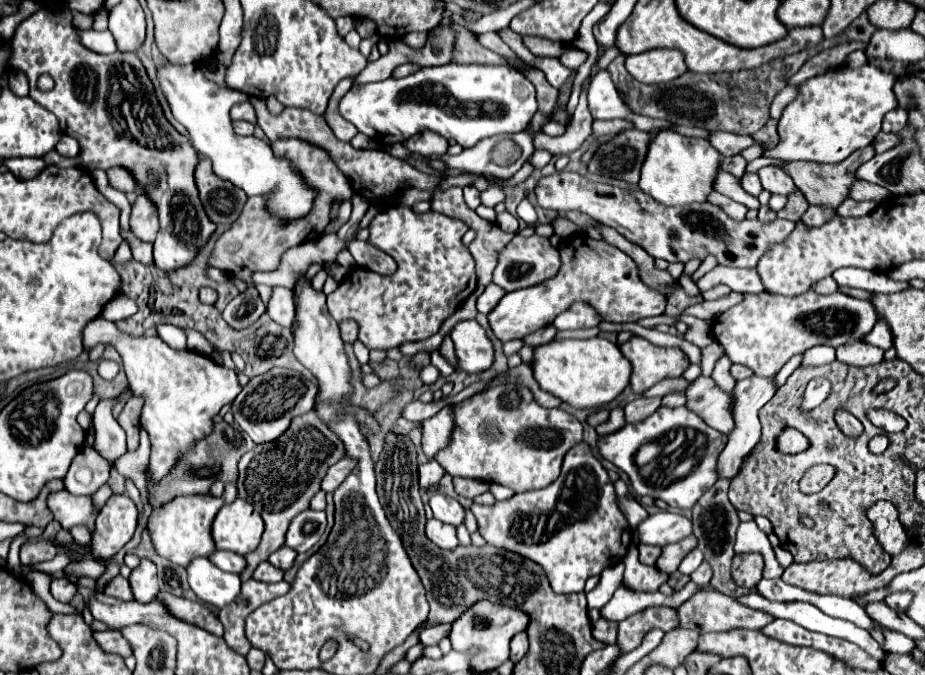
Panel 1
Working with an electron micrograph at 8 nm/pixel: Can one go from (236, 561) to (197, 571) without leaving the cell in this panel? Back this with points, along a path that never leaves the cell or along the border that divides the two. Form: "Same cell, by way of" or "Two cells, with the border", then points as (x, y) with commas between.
Two cells, with the border (208, 557), (208, 560), (210, 560), (212, 564), (215, 564), (218, 568), (220, 568), (220, 570), (224, 570), (224, 572), (231, 572), (239, 575)

